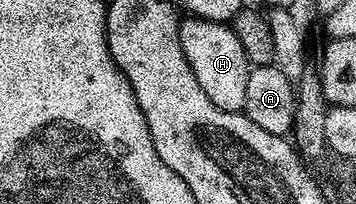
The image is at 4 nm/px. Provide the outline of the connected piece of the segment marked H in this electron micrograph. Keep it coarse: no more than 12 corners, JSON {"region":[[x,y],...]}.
{"region":[[187,16],[181,52],[205,96],[245,108],[249,63],[234,29]]}

